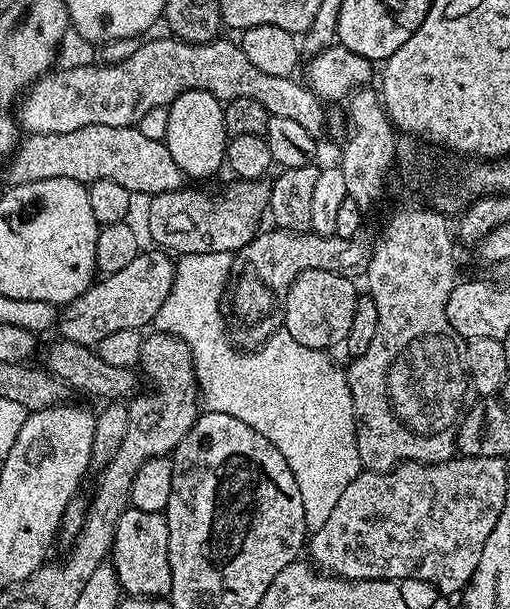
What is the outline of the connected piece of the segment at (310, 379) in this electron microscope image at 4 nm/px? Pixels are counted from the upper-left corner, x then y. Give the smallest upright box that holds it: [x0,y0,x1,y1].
[153,251,363,534]

